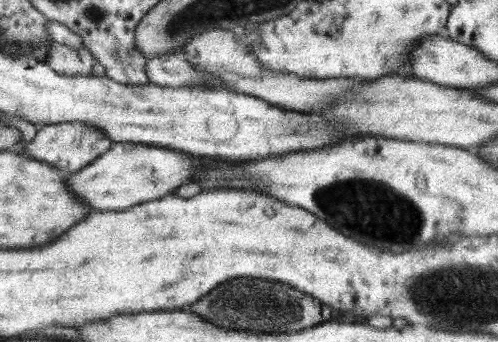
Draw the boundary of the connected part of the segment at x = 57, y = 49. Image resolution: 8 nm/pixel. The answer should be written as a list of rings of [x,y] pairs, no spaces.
[[[51,41],[49,47],[50,52],[45,63],[57,73],[92,75],[94,65],[98,64],[90,49],[85,45],[80,48],[72,48],[63,43]]]

